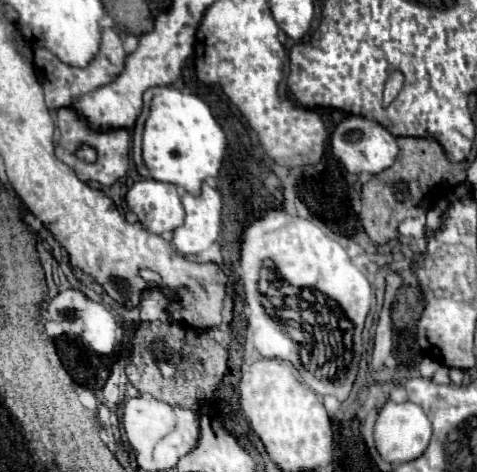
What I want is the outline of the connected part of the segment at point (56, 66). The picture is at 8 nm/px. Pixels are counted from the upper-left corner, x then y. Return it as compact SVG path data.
M102 28L102 40L100 40L100 52L94 56L92 64L88 64L88 68L72 68L64 62L60 62L52 52L48 52L46 48L36 48L34 50L34 66L38 72L38 80L44 88L46 94L46 104L50 110L58 110L64 106L70 106L78 96L88 94L108 82L112 82L124 68L124 48L122 48L122 40L118 36L118 32L114 28Z

